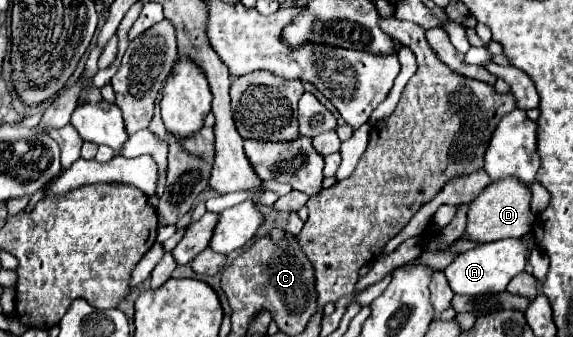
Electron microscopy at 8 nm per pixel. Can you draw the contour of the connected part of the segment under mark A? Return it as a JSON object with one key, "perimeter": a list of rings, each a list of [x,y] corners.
{"perimeter":[[[507,238],[499,242],[479,244],[473,250],[459,254],[453,260],[453,264],[447,266],[445,276],[455,294],[475,296],[475,294],[487,294],[487,292],[503,292],[511,282],[511,278],[515,278],[525,270],[527,250],[529,250],[529,244],[523,242],[521,238]]]}

